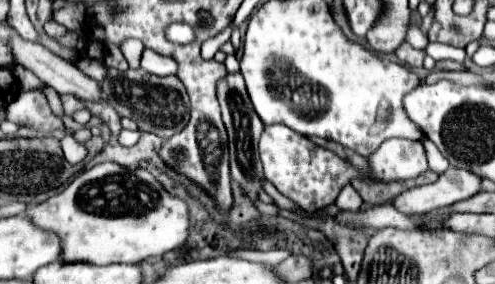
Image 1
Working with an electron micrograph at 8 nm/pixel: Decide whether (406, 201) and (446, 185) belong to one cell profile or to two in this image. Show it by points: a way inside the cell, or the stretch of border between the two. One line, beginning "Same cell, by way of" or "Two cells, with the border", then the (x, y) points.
Same cell, by way of (426, 195)

